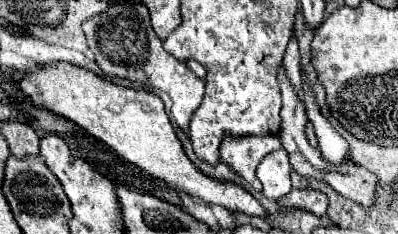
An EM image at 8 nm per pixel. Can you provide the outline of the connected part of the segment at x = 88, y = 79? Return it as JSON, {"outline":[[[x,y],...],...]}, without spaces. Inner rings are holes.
{"outline":[[[47,64],[45,68],[25,74],[19,80],[19,88],[33,98],[37,106],[49,108],[69,120],[73,120],[77,126],[81,126],[85,132],[95,136],[97,140],[105,142],[109,148],[113,148],[121,158],[137,166],[141,172],[145,172],[151,178],[157,178],[161,182],[167,182],[175,188],[185,190],[191,196],[201,198],[209,206],[223,206],[231,212],[241,212],[247,216],[263,218],[267,216],[265,208],[259,204],[257,198],[253,198],[243,186],[227,180],[215,180],[211,176],[205,176],[183,152],[183,146],[171,128],[169,116],[163,110],[163,102],[159,96],[147,92],[147,90],[135,90],[125,88],[119,84],[113,84],[107,78],[101,78],[89,70],[77,68],[73,64]]]}

